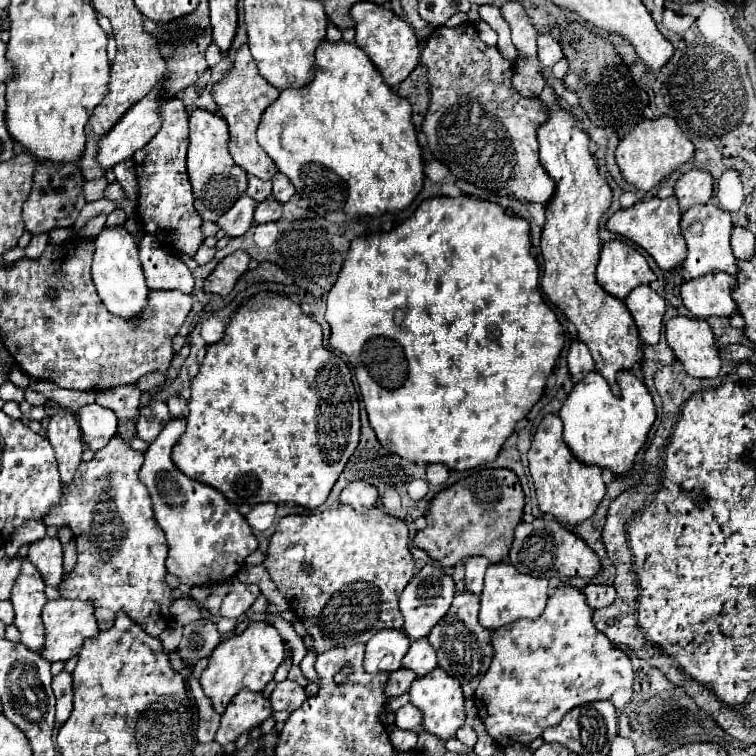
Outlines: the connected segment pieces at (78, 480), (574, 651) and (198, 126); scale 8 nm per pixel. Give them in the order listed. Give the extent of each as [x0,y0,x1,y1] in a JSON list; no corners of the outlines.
[[44,438,174,636],[474,586,634,746],[188,110,248,222]]

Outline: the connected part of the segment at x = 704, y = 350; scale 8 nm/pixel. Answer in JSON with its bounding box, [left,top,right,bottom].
[666,316,720,378]

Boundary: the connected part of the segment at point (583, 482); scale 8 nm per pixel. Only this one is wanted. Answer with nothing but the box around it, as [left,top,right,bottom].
[528,414,606,526]

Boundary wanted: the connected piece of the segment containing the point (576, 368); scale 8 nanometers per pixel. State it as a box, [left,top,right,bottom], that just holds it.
[568,340,594,382]

